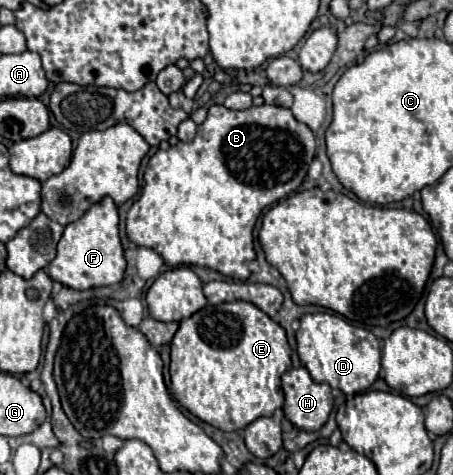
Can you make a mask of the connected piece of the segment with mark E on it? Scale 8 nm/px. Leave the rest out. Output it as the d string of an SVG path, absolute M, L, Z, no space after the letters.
M224 302L208 304L190 318L180 322L180 328L170 346L170 390L172 396L196 418L220 428L220 430L244 430L248 424L262 416L272 416L274 410L282 408L284 392L280 376L290 366L290 346L286 340L286 330L266 316L252 302Z

